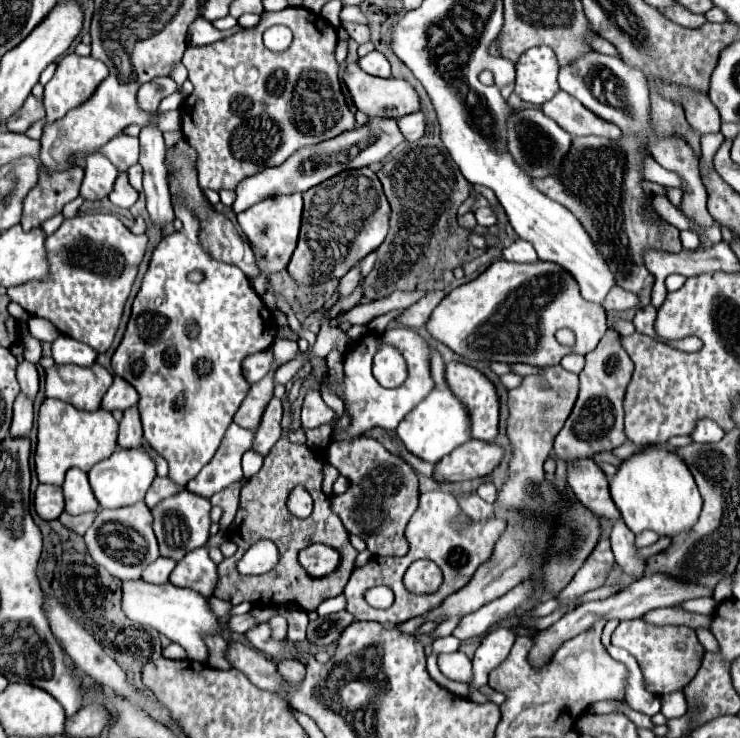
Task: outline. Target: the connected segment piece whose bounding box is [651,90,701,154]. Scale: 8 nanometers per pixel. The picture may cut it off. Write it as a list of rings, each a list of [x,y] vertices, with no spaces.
[[[651,90],[651,104],[653,104],[651,116],[653,116],[655,128],[659,130],[659,134],[679,134],[693,146],[695,154],[699,154],[701,152],[701,148],[699,148],[701,134],[697,134],[697,130],[693,130],[689,126],[681,106],[677,106],[675,102],[671,102],[667,98],[661,98],[653,90]]]

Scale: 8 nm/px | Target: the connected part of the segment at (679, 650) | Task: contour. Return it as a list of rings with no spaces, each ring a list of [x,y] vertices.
[[[643,618],[635,620],[625,620],[621,622],[613,636],[611,636],[613,646],[629,650],[631,656],[639,662],[639,668],[643,672],[645,688],[657,696],[675,692],[685,688],[697,674],[703,658],[703,646],[697,640],[697,634],[689,626],[655,626],[645,622]]]

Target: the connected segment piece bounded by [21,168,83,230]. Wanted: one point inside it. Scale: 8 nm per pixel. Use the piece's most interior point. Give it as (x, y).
(52, 192)

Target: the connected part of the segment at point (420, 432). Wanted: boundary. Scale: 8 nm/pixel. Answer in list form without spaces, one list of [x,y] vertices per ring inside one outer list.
[[[433,388],[429,396],[419,402],[397,426],[397,438],[399,442],[417,458],[437,464],[443,456],[453,452],[457,446],[465,444],[471,434],[469,434],[469,414],[461,402],[449,392],[449,390],[439,390]]]

